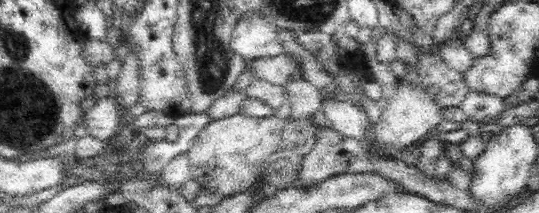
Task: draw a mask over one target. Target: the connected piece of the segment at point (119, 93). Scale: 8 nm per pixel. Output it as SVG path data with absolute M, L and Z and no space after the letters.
M129 51L125 61L121 64L118 77L111 84L111 95L115 97L116 103L123 111L128 111L129 106L139 102L140 57L136 51Z

